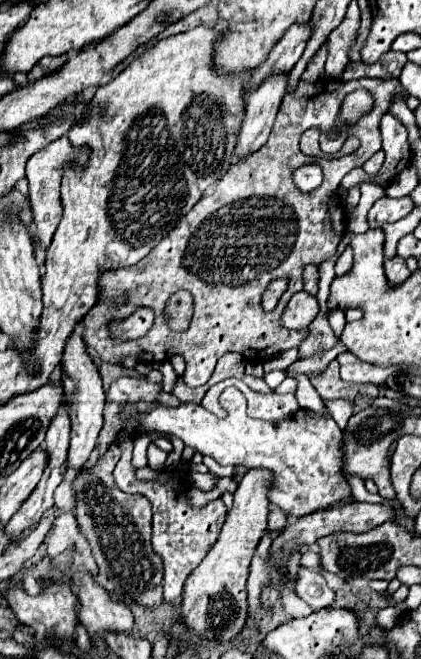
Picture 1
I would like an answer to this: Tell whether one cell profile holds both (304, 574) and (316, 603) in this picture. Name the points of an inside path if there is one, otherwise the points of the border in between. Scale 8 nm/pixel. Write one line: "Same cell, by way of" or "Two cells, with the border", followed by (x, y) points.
Same cell, by way of (311, 601)

